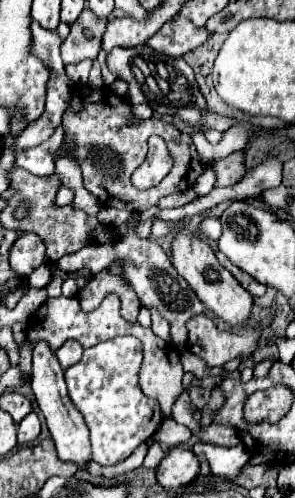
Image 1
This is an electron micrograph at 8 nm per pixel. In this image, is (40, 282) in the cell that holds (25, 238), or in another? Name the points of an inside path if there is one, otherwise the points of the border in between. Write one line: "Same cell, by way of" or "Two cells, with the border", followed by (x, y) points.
Two cells, with the border (26, 279), (30, 278), (30, 275), (38, 267), (40, 267), (40, 265), (43, 265), (46, 262)

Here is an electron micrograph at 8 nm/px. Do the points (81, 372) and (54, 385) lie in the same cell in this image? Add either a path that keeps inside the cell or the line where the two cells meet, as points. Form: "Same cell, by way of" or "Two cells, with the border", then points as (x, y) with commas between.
Two cells, with the border (63, 369), (69, 400), (73, 403), (73, 408), (76, 408), (81, 413), (89, 429), (91, 456)

